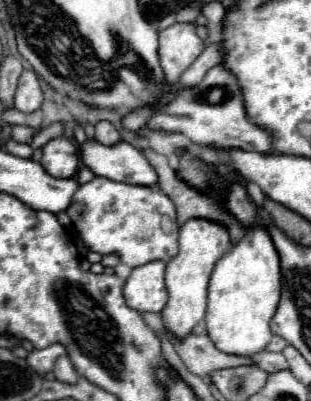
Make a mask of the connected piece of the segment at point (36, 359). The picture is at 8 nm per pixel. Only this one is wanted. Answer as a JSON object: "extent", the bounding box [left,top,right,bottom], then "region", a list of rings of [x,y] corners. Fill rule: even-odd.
{"extent":[26,344,66,374],"region":[[[52,344],[52,346],[44,348],[44,350],[32,350],[32,352],[26,356],[26,362],[28,362],[28,366],[30,366],[34,372],[46,374],[46,372],[52,370],[54,360],[56,360],[58,356],[62,356],[62,354],[66,354],[66,348],[64,348],[62,344]]]}

